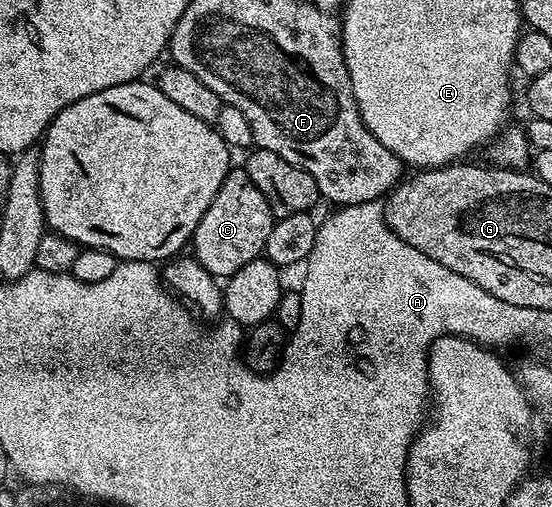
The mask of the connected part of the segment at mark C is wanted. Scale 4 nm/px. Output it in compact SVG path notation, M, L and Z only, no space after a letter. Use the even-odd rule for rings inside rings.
M243 168L229 169L226 180L222 180L222 188L218 188L218 196L210 200L210 208L206 208L202 220L198 220L198 228L193 232L190 243L191 253L196 262L206 268L206 272L210 272L217 280L227 280L234 272L238 272L238 268L242 268L242 264L250 264L250 260L265 253L273 223L274 215L270 204L266 204L266 196L254 188L248 173Z

